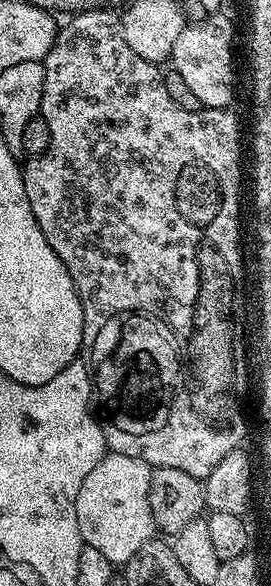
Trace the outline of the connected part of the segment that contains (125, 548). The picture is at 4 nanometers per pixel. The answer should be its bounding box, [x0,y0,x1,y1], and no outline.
[76,452,157,566]

